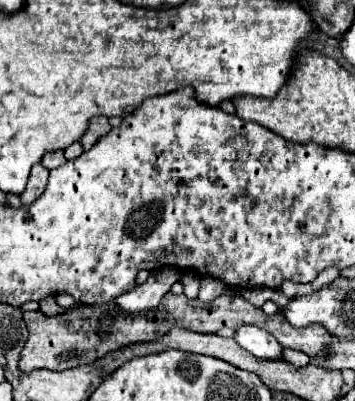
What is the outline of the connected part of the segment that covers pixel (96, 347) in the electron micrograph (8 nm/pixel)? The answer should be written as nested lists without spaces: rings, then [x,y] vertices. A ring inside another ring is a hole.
[[[166,294],[162,298],[162,304],[154,310],[146,310],[146,312],[124,312],[122,308],[118,308],[116,304],[108,302],[108,304],[86,304],[80,308],[74,308],[70,312],[58,314],[58,316],[44,316],[42,312],[24,312],[24,322],[28,326],[28,340],[26,346],[22,350],[22,358],[20,358],[20,368],[22,372],[32,372],[36,368],[46,368],[46,370],[68,370],[68,368],[76,368],[82,364],[92,364],[94,360],[98,360],[104,352],[102,352],[102,342],[110,342],[110,352],[118,350],[122,346],[130,346],[136,342],[152,342],[156,338],[160,338],[162,334],[166,334],[172,326],[180,326],[180,328],[188,328],[194,332],[206,332],[206,334],[216,334],[222,328],[232,328],[238,330],[242,324],[254,324],[258,328],[268,330],[282,348],[294,348],[300,350],[304,354],[308,354],[310,358],[322,356],[322,344],[326,344],[326,340],[332,340],[334,336],[330,336],[322,326],[306,326],[306,328],[294,328],[292,324],[288,324],[288,320],[282,314],[272,314],[266,316],[262,312],[262,308],[252,306],[248,300],[244,300],[242,296],[234,296],[234,294],[224,294],[220,298],[216,298],[214,302],[200,302],[200,300],[190,300],[184,294],[176,296],[176,294]]]

